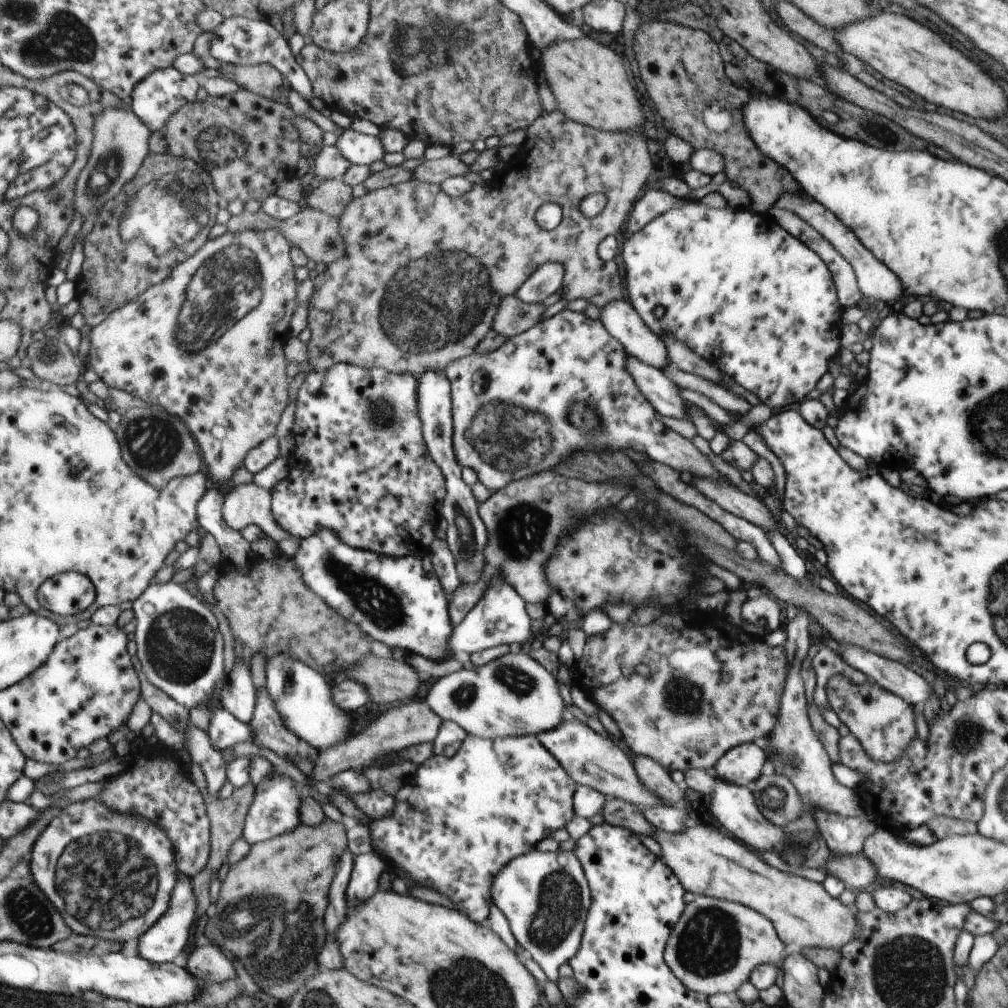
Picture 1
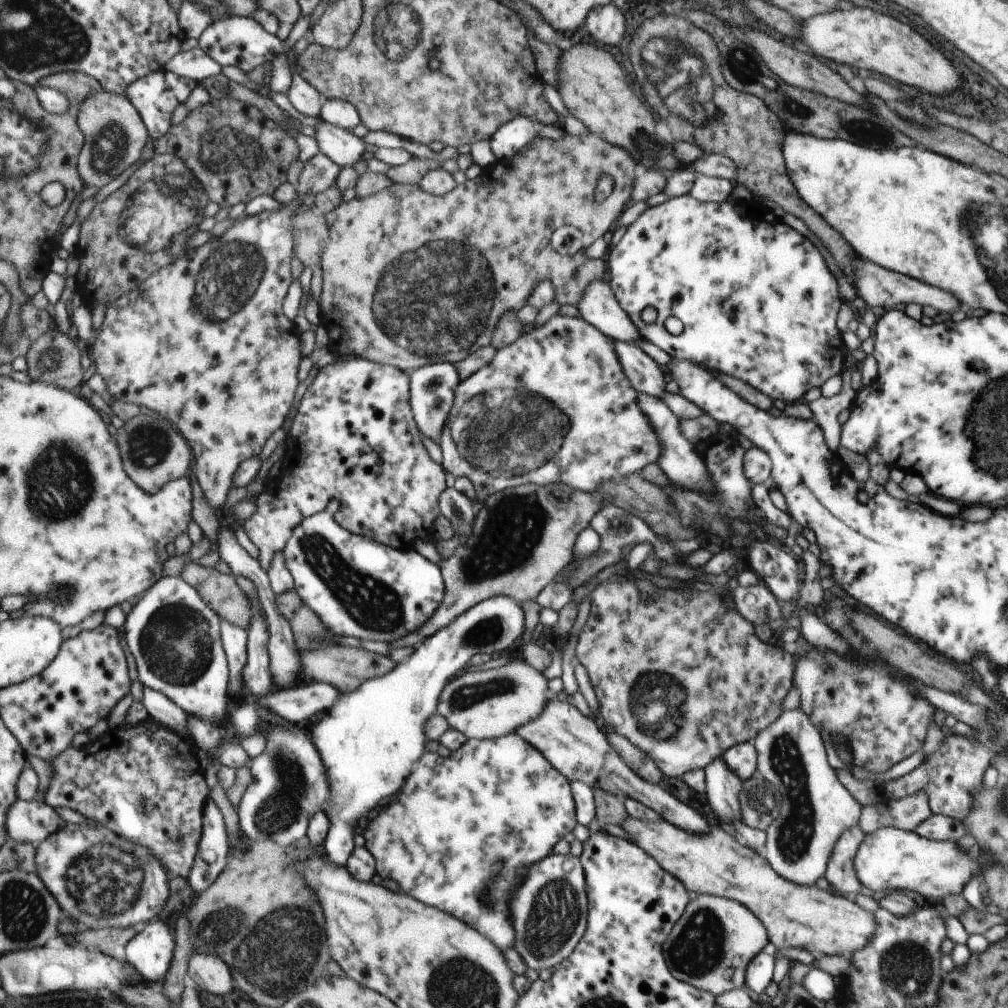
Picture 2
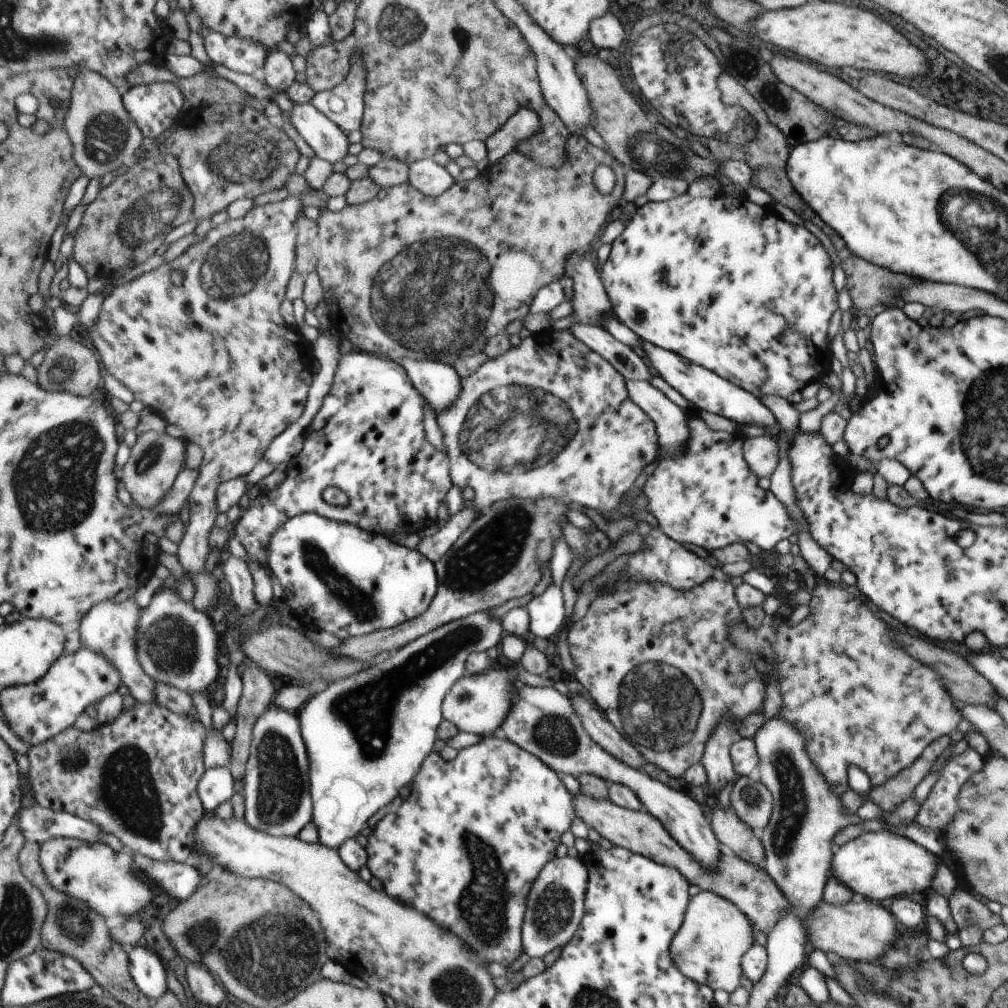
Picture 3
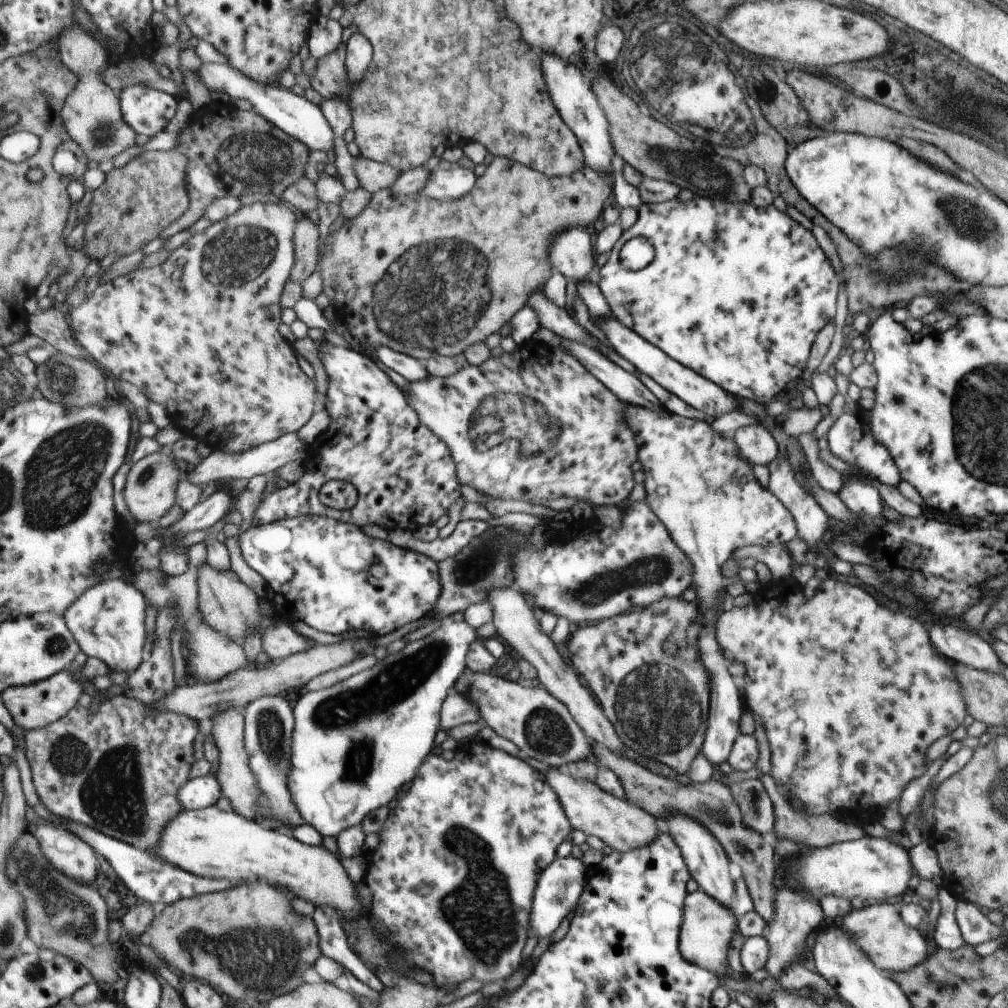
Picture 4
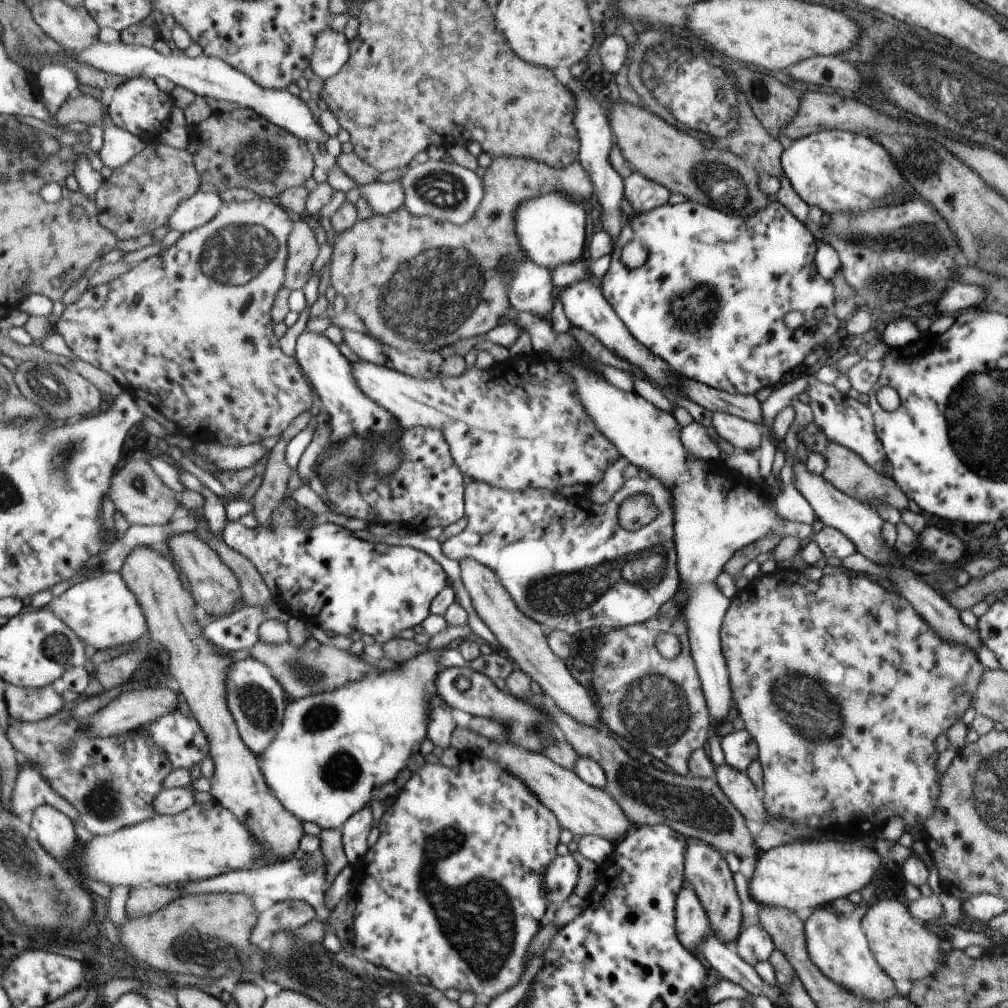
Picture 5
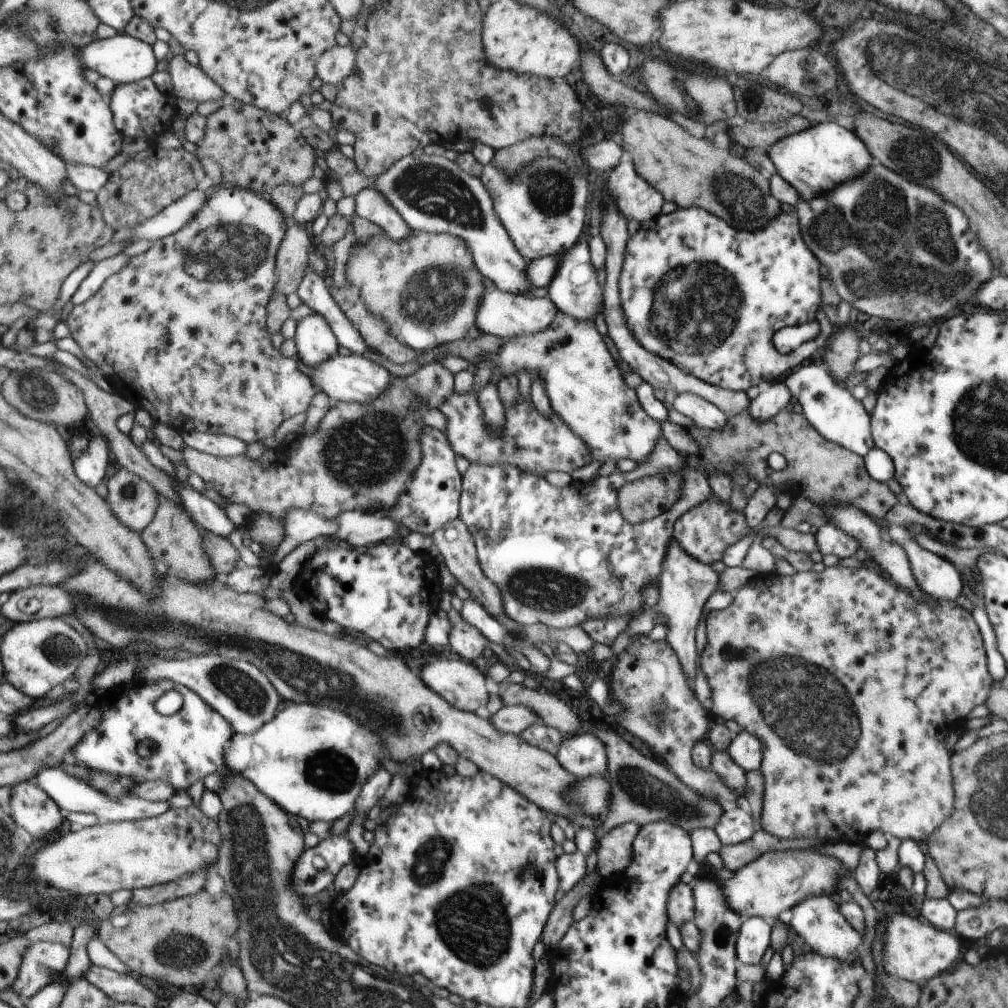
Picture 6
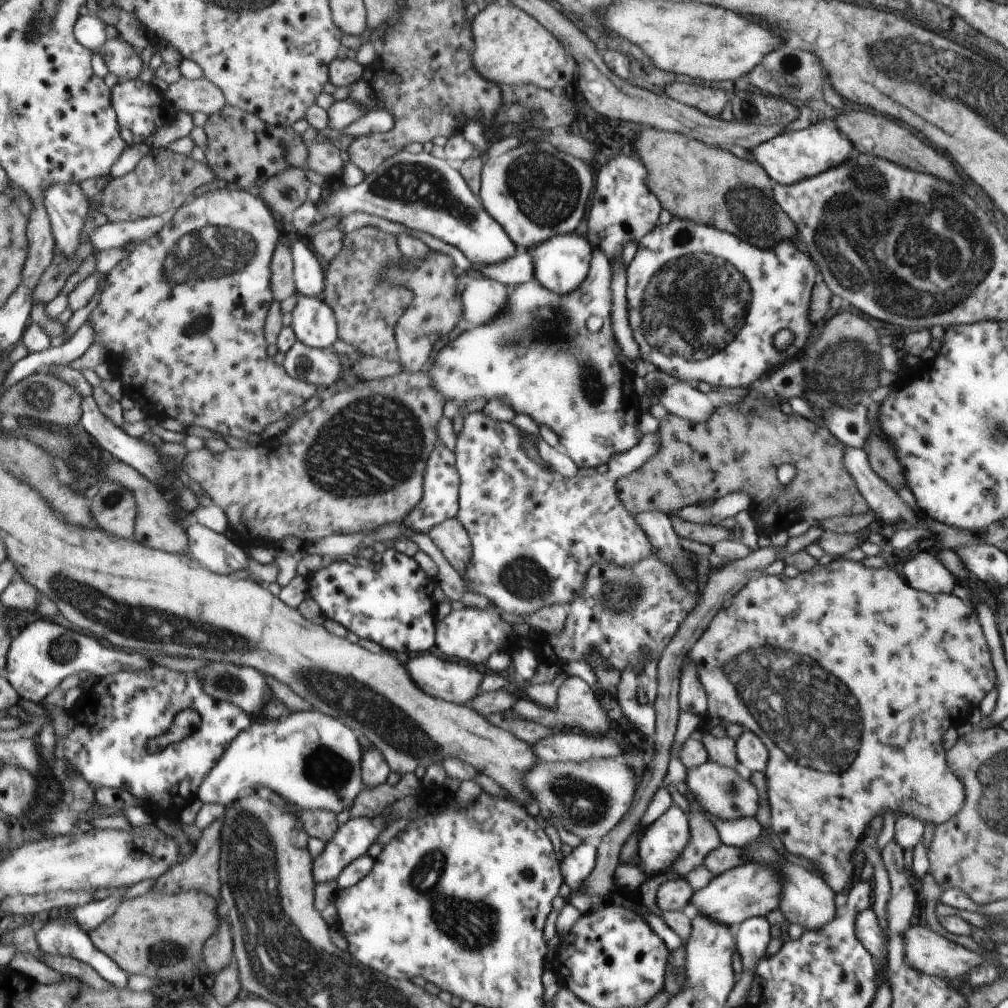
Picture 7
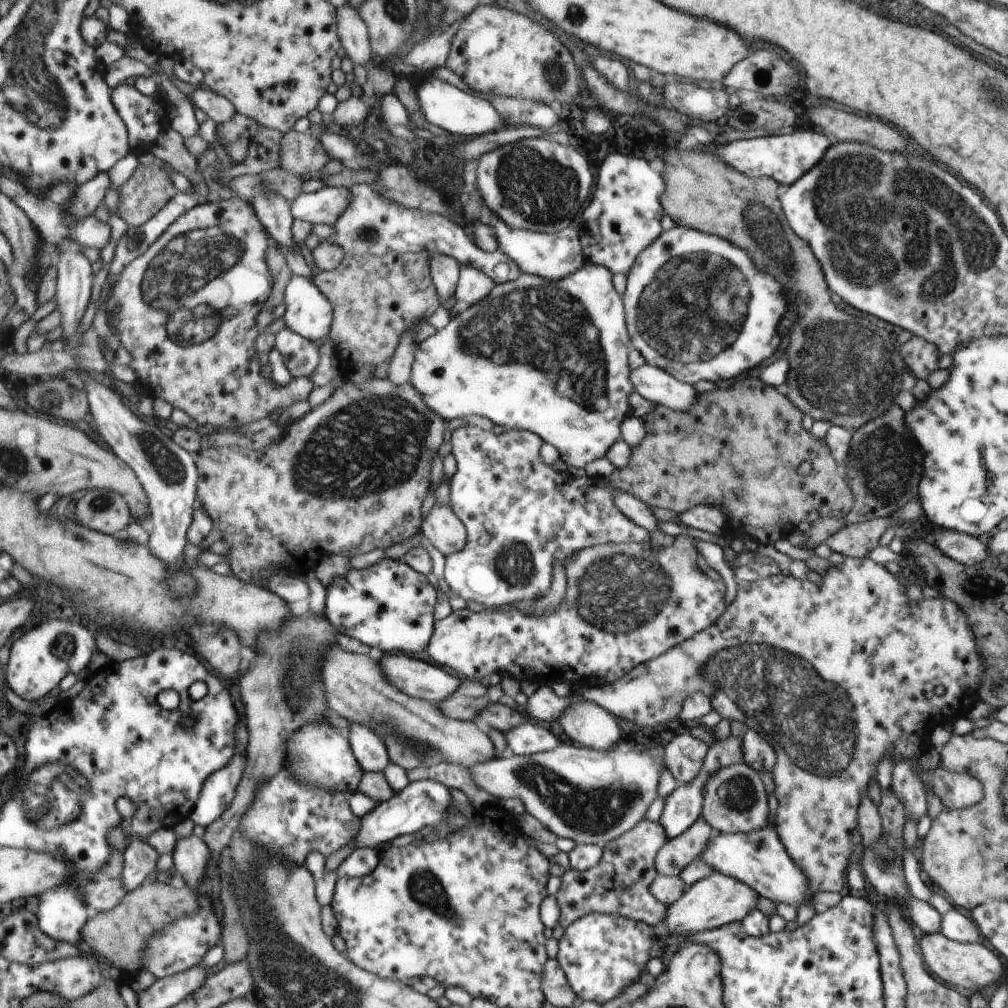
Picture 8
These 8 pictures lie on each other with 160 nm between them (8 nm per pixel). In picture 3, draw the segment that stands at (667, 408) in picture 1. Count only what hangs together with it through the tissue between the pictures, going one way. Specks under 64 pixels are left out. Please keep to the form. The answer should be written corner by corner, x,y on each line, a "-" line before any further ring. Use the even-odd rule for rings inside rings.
573,323
569,330
575,339
601,355
625,381
647,381
653,373
638,351
615,340
609,332
595,325

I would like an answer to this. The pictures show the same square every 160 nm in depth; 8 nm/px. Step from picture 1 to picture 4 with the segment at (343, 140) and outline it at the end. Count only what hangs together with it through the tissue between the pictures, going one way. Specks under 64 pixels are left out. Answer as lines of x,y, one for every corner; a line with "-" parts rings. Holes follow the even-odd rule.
204,63
200,70
202,81
213,90
221,90
230,96
231,100
248,100
253,109
269,119
281,130
304,142
310,150
321,150
329,152
335,148
336,136
333,127
326,119
325,113
320,105
311,102
305,95
298,96
285,88
275,88
271,85
263,85
256,80
245,76
240,70
235,69
231,64
225,63

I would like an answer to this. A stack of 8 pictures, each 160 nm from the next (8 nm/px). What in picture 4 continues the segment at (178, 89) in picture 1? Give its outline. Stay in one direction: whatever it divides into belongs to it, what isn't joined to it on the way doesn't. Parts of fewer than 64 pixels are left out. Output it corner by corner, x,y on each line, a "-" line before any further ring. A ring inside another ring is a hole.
133,85
120,94
124,119
137,133
157,136
175,118
179,98
161,90

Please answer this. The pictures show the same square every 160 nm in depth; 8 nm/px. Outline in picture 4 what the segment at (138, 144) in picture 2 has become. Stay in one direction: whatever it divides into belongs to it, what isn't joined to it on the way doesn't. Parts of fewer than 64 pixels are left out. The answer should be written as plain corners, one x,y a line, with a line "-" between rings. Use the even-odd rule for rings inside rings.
73,24
69,30
57,35
59,55
62,61
79,77
76,87
67,97
62,110
65,128
83,148
89,161
111,161
117,154
125,152
129,146
135,146
137,132
124,119
120,95
105,82
104,70
107,68
108,50
93,32
83,30
79,24

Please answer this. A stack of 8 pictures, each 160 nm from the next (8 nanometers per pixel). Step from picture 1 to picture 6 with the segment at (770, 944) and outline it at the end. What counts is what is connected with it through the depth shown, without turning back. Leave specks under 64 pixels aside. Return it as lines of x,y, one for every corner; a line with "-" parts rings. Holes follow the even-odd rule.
689,880
673,886
668,894
667,915
668,921
676,927
692,922
695,917
695,893

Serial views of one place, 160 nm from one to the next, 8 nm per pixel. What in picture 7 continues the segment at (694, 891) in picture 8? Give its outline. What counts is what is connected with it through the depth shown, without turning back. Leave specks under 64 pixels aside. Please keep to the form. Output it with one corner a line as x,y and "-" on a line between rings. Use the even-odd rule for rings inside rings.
747,862
745,865
731,868
709,880
707,886
692,892
689,902
694,906
696,914
703,914
715,922
735,928
752,917
765,917
767,912
780,906
781,876
773,872
773,868
761,868
759,864

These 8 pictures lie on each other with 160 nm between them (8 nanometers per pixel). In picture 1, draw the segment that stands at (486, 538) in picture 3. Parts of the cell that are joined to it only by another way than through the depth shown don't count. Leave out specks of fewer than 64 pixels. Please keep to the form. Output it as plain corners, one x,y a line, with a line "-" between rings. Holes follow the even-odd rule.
547,470
543,473
509,482
504,489
492,492
491,496
484,502
478,503
476,508
479,519
487,529
487,542
484,548
485,566
482,575
475,584
456,581
450,601
450,618
453,621
453,626
459,625
464,620
465,616
471,612
473,605
476,605
481,596
485,594
485,590
491,585
491,580
496,580
497,577
501,577
505,582
508,582
513,590
516,590
517,594
525,599
525,602
545,604
548,597
551,596
551,586
549,586
547,574
545,574
545,566
547,566
547,560
551,558
551,550
557,542
557,536
565,528
577,524
579,520
584,521
585,518
592,517
589,514
593,510
595,510
595,513
599,513
611,504
616,505
629,492
629,484
625,484
625,482
613,482
613,480
607,480
607,482
581,482
577,478
563,478
556,472
547,472

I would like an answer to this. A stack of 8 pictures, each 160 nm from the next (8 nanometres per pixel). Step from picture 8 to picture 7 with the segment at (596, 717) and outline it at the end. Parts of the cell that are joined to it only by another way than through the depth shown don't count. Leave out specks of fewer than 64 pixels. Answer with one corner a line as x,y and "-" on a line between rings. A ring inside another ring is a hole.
567,675
567,678
563,680
557,690
556,702
552,709
540,708
522,696
521,698
517,697
510,710
517,718
534,721
551,730
577,730
583,734
589,734
589,736
605,736
609,733
607,732
607,720
609,720
607,714
600,707
591,688
577,676

